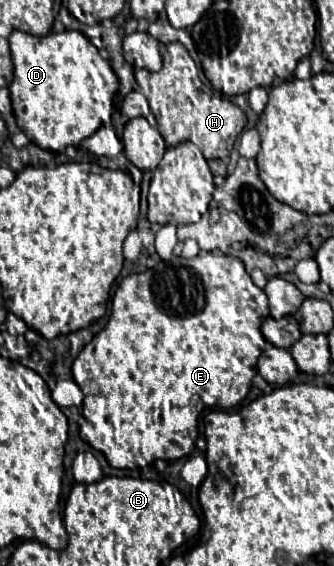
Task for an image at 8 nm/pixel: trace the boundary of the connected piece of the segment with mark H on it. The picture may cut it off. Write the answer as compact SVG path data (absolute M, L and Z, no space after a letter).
M170 42L170 46L166 46L160 72L136 69L134 76L140 91L150 102L158 130L168 146L178 146L180 142L190 140L202 150L206 160L226 160L230 156L238 134L246 126L246 114L229 97L202 84L196 62L180 42Z

